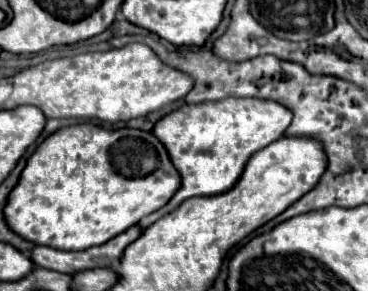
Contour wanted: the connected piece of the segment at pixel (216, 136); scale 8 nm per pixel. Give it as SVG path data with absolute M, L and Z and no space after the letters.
M229 97L215 103L183 105L161 117L151 133L161 139L163 147L167 147L167 155L171 155L171 163L181 175L181 185L165 207L149 213L137 225L141 229L149 227L163 215L177 209L189 197L219 195L227 189L233 189L249 157L283 137L291 123L291 117L291 111L275 101L243 97Z

